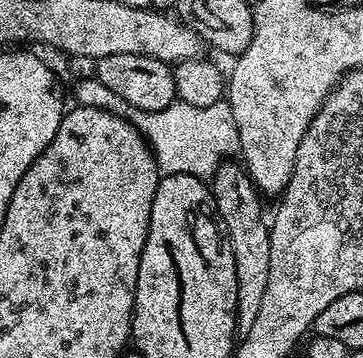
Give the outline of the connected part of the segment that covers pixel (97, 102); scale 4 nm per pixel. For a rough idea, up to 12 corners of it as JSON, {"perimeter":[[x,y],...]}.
{"perimeter":[[95,76],[78,78],[78,105],[124,117],[162,174],[207,179],[238,154],[224,99],[133,108]]}

